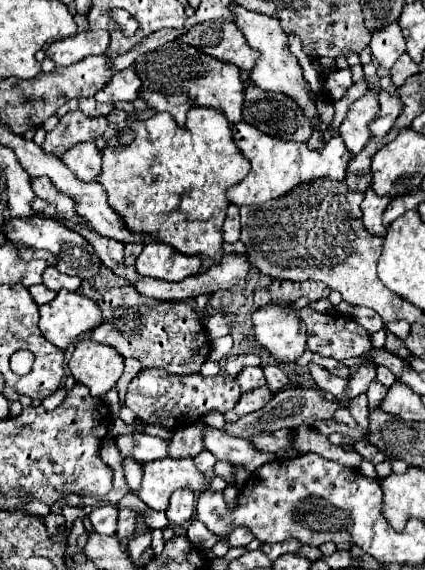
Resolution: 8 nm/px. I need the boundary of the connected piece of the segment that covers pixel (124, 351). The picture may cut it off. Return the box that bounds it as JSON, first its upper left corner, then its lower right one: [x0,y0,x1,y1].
[91,286,209,374]

